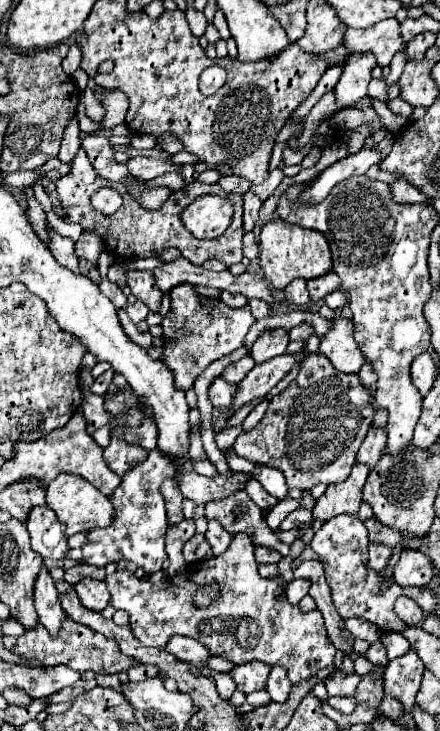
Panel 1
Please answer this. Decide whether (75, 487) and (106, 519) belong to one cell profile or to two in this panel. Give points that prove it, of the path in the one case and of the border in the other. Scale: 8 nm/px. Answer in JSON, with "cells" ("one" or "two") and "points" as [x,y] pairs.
{"cells":"one","points":[[70,491],[76,497]]}

